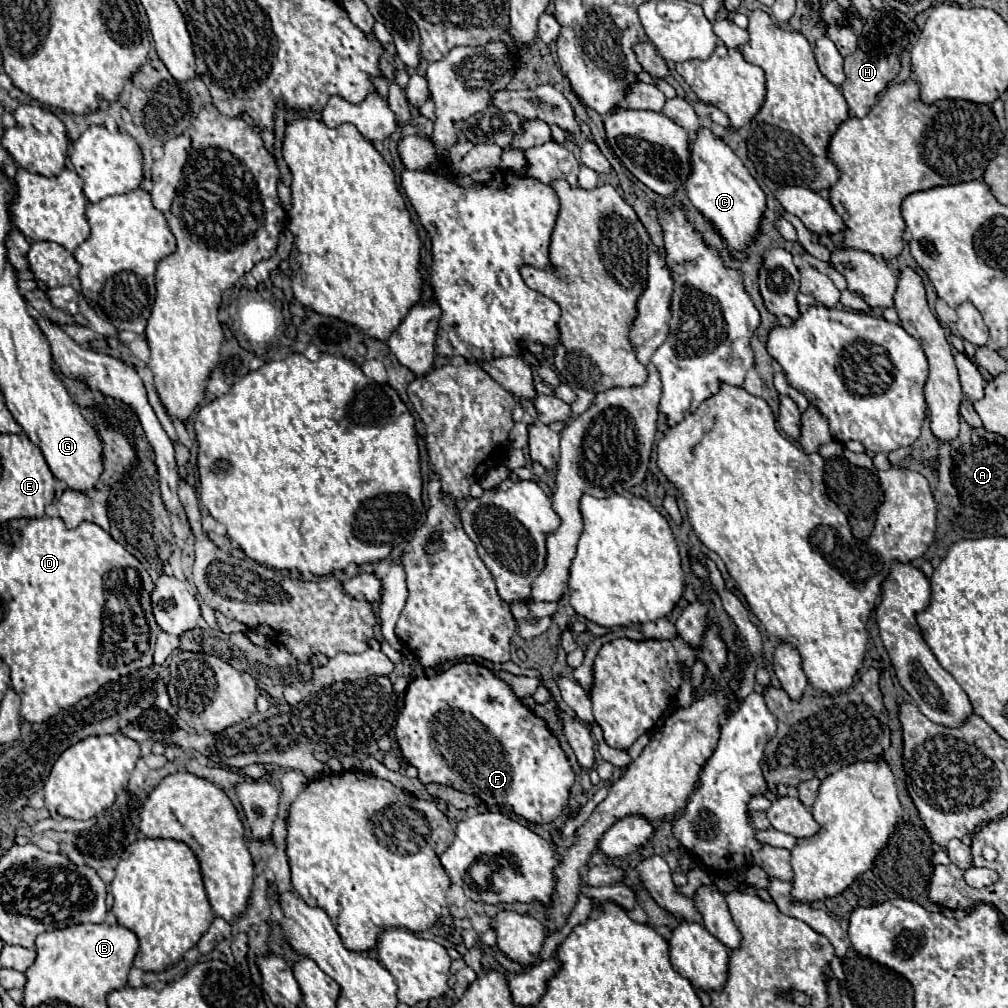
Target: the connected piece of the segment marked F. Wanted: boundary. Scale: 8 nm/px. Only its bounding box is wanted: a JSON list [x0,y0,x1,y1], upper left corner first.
[395,662,575,824]

